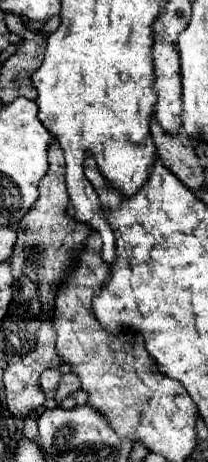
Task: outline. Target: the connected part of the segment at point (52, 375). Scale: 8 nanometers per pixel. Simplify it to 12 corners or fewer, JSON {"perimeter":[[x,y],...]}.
{"perimeter":[[47,369],[39,377],[43,393],[53,399],[59,385],[59,369]]}

